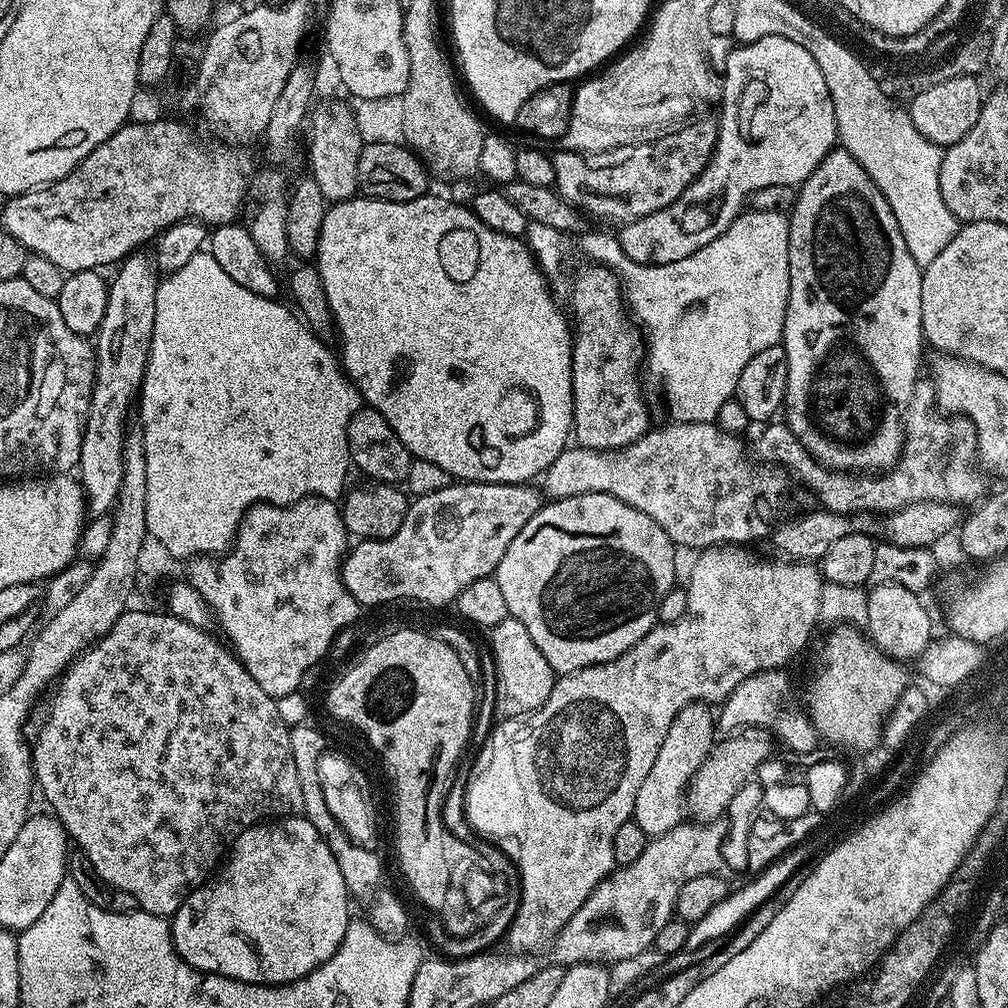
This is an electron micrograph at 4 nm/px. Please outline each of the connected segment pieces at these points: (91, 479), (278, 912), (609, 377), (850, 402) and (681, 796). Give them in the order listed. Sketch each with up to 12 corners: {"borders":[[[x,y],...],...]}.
{"borders":[[[137,250],[111,277],[78,479],[108,516],[146,374],[158,269]],[[299,816],[236,833],[170,918],[200,972],[293,984],[350,897]],[[616,273],[572,276],[579,447],[650,430],[646,340]],[[837,146],[788,218],[782,416],[883,474],[921,379],[922,265]],[[682,706],[632,814],[650,838],[685,819],[688,784],[712,752],[717,717]]]}

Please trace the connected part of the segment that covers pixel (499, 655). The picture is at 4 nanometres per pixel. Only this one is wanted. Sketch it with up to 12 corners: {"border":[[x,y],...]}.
{"border":[[526,626],[490,629],[500,718],[527,716],[558,676]]}

